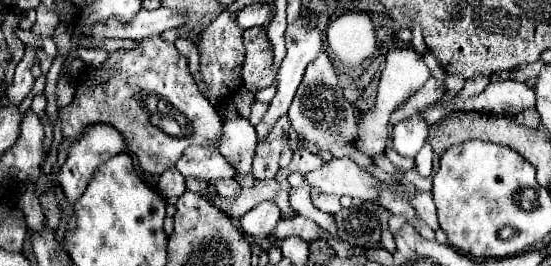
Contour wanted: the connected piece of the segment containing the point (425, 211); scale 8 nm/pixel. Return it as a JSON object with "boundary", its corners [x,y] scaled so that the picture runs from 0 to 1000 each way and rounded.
{"boundary":[[[757,722],[757,737],[746,752],[746,774],[757,789],[757,805],[764,812],[764,827],[771,827],[786,865],[797,857],[797,842],[793,842],[793,812],[789,812],[786,737],[782,737],[779,722]]]}

